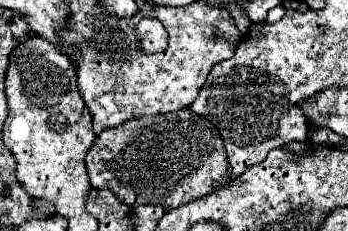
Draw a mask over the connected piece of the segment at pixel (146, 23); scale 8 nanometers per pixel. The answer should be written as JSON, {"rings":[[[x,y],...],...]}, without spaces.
{"rings":[[[144,18],[144,20],[138,24],[136,32],[138,32],[138,38],[140,38],[140,44],[142,44],[144,52],[154,54],[154,52],[164,50],[166,40],[168,40],[168,34],[166,34],[164,26],[162,26],[158,20]]]}

